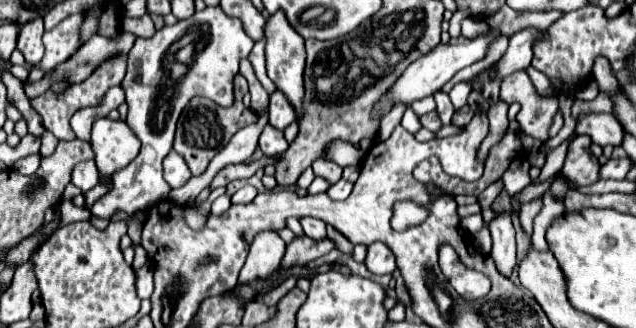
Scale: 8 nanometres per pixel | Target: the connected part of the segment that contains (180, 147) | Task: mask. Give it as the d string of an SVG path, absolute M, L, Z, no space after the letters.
M237 74L235 76L235 102L231 108L221 108L213 100L207 100L207 98L193 98L181 112L173 148L177 154L183 156L183 160L187 162L193 176L201 176L207 170L211 158L223 150L223 146L233 138L233 134L237 130L241 130L257 120L257 114L251 108L245 108L245 104L243 104L245 92L247 92L247 80L241 74Z

